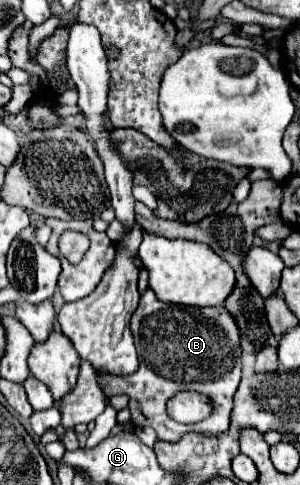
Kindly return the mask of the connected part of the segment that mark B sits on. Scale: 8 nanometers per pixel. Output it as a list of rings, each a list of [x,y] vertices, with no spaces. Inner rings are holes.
[[[148,287],[142,293],[140,305],[132,315],[130,329],[138,349],[140,367],[136,373],[126,377],[98,371],[98,385],[102,387],[104,395],[128,395],[132,425],[152,427],[158,433],[158,439],[162,441],[178,443],[178,439],[182,439],[184,433],[226,433],[230,429],[232,397],[238,389],[242,373],[240,331],[232,315],[224,307],[184,309],[172,303],[162,303]],[[176,391],[200,391],[208,395],[214,401],[212,417],[196,425],[182,425],[170,419],[166,413],[166,401]]]

